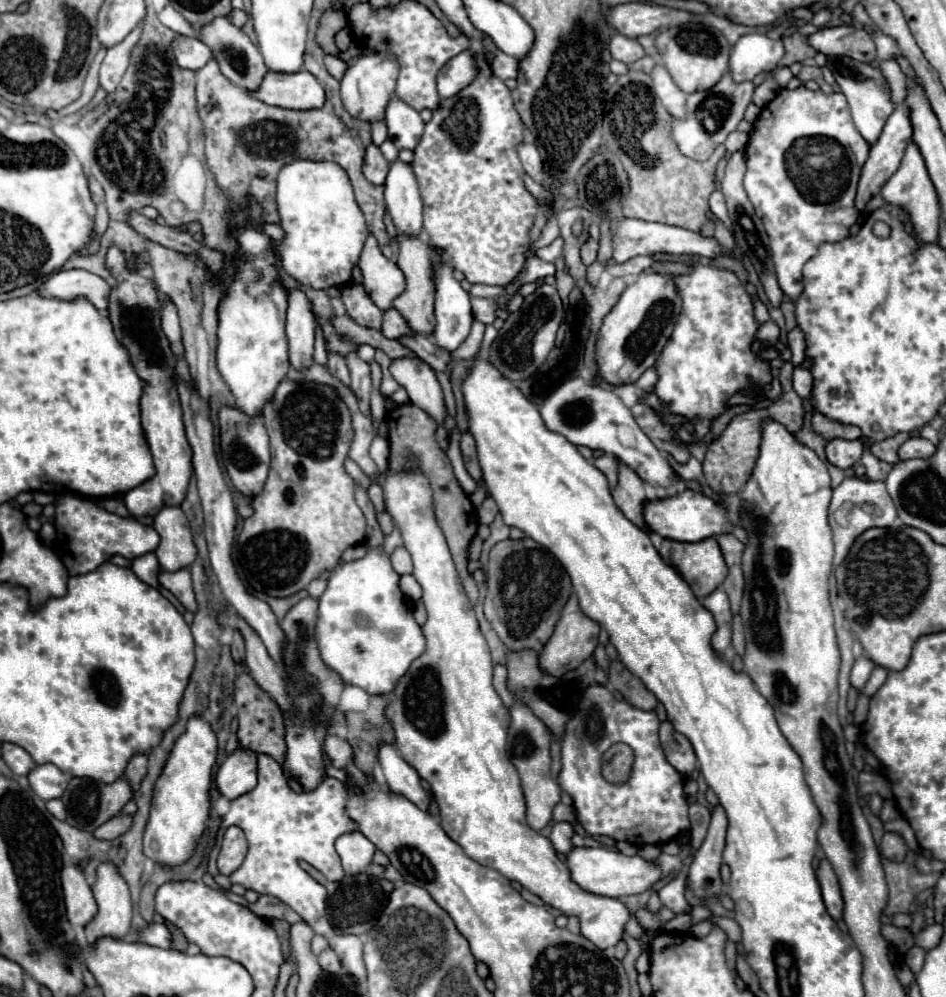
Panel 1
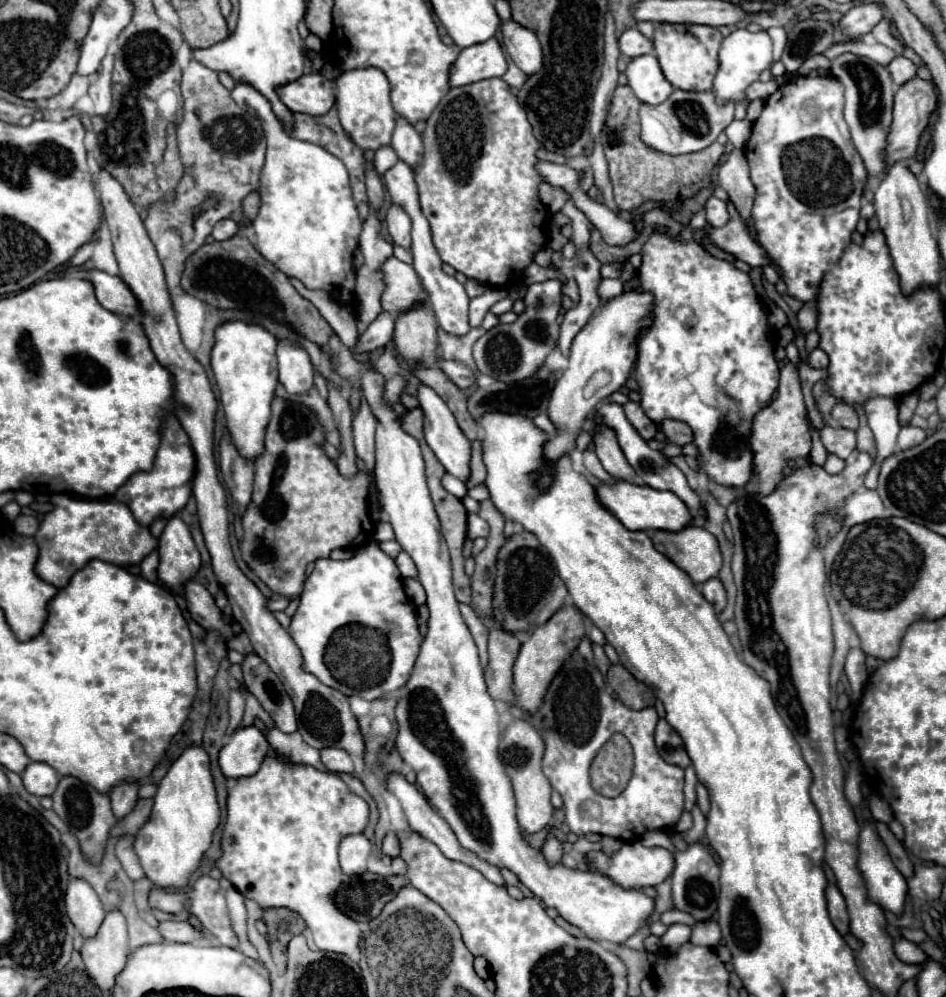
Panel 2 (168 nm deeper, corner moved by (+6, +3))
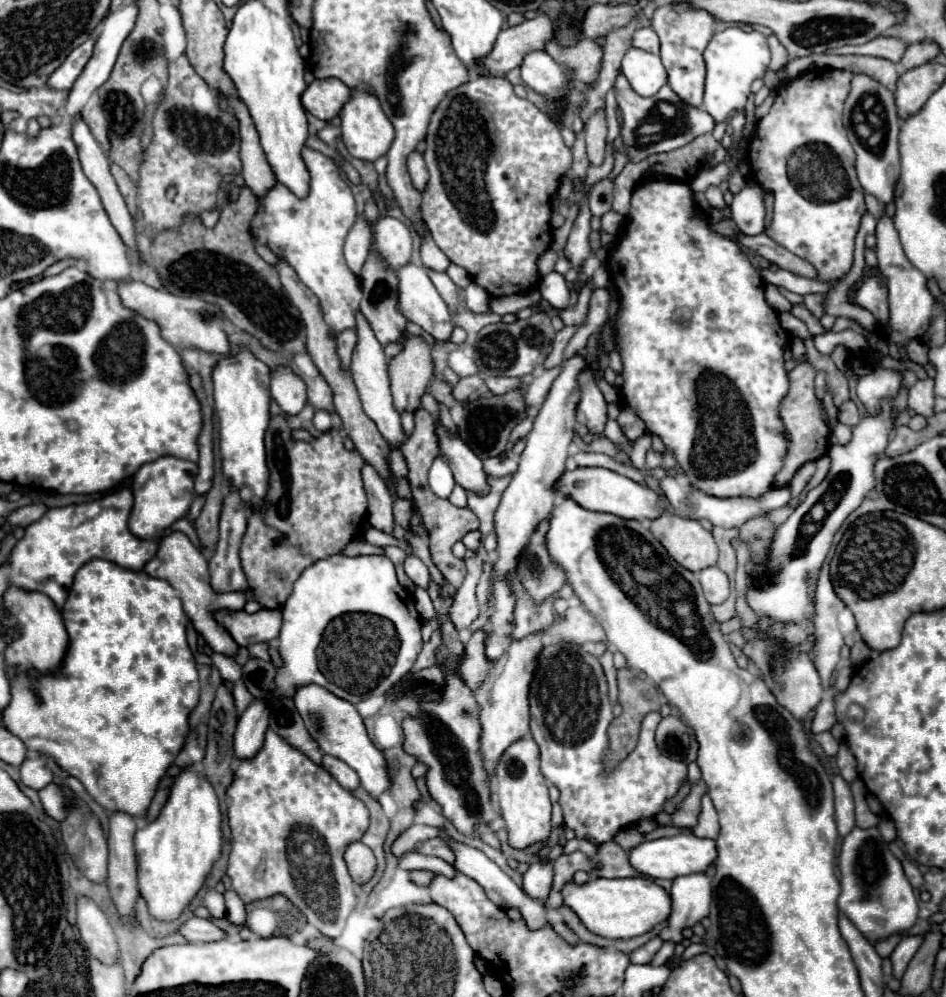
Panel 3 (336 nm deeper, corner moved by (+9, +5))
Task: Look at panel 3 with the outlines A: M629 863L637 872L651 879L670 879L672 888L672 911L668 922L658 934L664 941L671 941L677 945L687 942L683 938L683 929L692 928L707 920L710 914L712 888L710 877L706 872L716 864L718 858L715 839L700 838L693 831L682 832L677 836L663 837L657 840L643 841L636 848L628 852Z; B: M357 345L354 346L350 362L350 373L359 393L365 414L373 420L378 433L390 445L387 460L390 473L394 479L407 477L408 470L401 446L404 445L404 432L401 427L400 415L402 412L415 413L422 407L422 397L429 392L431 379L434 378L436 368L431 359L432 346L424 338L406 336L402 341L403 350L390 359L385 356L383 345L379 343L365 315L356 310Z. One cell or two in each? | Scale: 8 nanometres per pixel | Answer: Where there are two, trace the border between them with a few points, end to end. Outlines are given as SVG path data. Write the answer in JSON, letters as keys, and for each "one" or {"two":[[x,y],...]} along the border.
{"A":{"two":[[705,874],[700,872],[679,875],[672,881]]},"B":{"two":[[390,359],[387,366],[389,389],[392,405],[399,413]]}}

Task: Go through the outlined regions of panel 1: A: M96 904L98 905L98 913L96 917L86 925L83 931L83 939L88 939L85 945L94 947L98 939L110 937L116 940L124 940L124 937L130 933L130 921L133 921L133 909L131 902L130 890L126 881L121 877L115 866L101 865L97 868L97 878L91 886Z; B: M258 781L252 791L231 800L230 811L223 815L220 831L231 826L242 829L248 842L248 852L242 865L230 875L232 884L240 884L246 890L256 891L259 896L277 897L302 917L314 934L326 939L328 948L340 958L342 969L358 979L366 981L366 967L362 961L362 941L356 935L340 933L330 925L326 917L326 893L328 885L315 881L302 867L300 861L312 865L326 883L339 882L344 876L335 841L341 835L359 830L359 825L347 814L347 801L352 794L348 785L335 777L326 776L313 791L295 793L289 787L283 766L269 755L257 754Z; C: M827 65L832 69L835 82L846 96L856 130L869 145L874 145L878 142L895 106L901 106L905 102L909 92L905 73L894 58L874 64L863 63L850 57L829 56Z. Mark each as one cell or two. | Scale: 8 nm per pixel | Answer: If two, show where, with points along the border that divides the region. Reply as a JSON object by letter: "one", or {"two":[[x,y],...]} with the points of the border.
{"A":"one","B":"one","C":{"two":[[878,64],[881,74],[889,85],[890,97],[895,105]]}}

